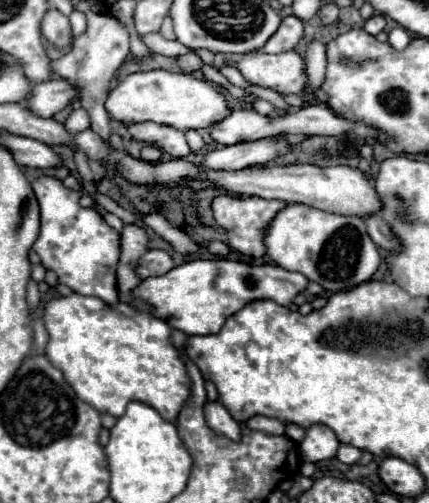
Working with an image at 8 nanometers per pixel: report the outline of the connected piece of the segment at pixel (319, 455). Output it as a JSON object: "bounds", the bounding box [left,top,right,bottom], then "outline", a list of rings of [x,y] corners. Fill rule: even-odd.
{"bounds":[299,426,339,462],"outline":[[[311,426],[299,444],[299,452],[303,462],[321,462],[321,460],[331,460],[337,456],[339,450],[339,440],[333,434],[331,428],[327,426]]]}

